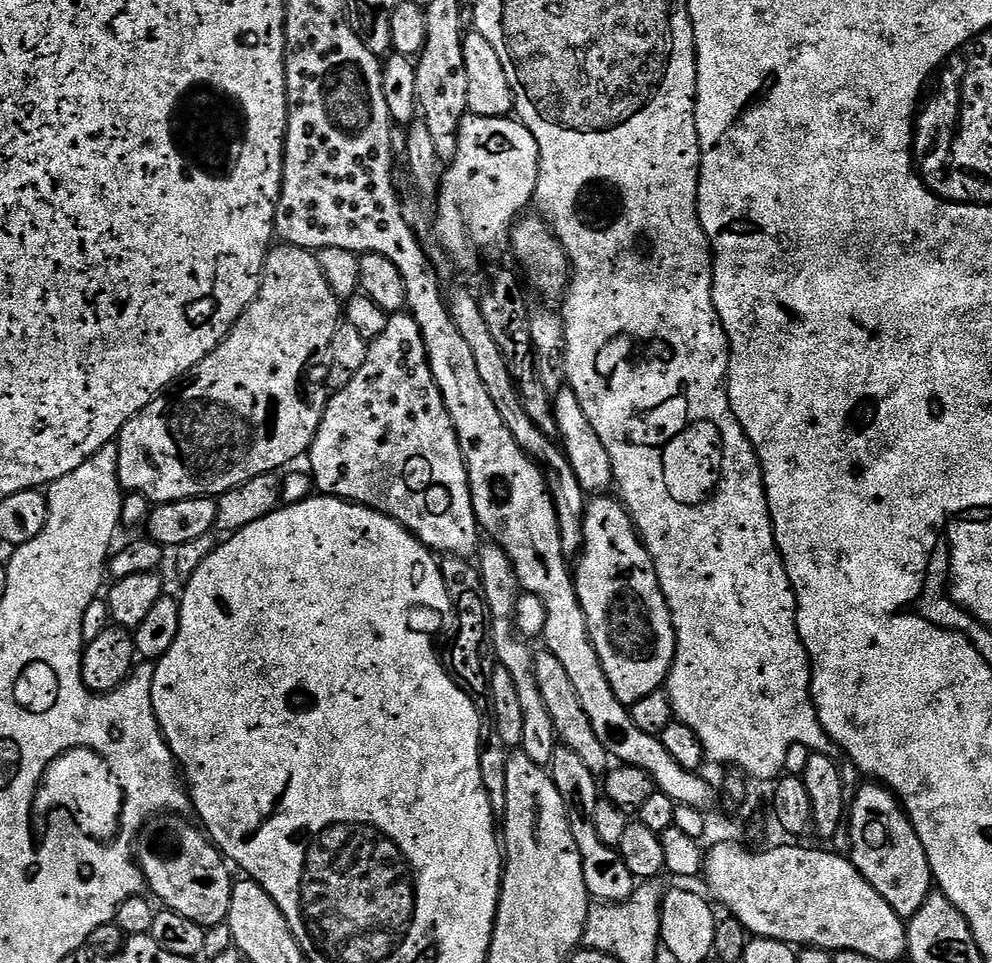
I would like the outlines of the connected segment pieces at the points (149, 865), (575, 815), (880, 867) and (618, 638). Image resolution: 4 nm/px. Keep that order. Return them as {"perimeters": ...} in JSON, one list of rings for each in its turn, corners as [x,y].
{"perimeters":[[[[161,814],[149,818],[135,841],[134,855],[140,871],[144,873],[147,891],[152,891],[164,903],[161,905],[167,911],[182,914],[182,918],[190,918],[190,922],[198,922],[207,930],[227,921],[234,876],[228,873],[230,864],[220,849],[195,823],[192,825],[188,818],[184,814]]],[[[558,746],[550,765],[552,781],[558,786],[563,802],[567,807],[571,833],[574,834],[579,856],[582,858],[583,880],[586,882],[589,895],[603,903],[620,903],[628,900],[636,889],[636,879],[630,874],[625,860],[615,848],[610,848],[598,838],[594,827],[594,811],[600,799],[600,786],[595,773],[589,769],[578,754],[568,748]]],[[[880,782],[864,783],[868,784],[857,790],[856,801],[850,804],[850,859],[866,882],[907,922],[914,914],[918,914],[918,910],[922,910],[933,891],[932,867],[922,846],[922,838],[918,838],[916,827],[912,825],[895,792]]],[[[596,494],[587,501],[584,509],[584,546],[574,564],[574,579],[578,602],[588,619],[588,633],[602,662],[602,670],[618,702],[631,706],[646,698],[646,694],[665,687],[676,657],[676,628],[672,624],[672,611],[660,592],[652,556],[640,539],[628,509],[619,499],[611,500],[610,497],[608,494]]]]}

